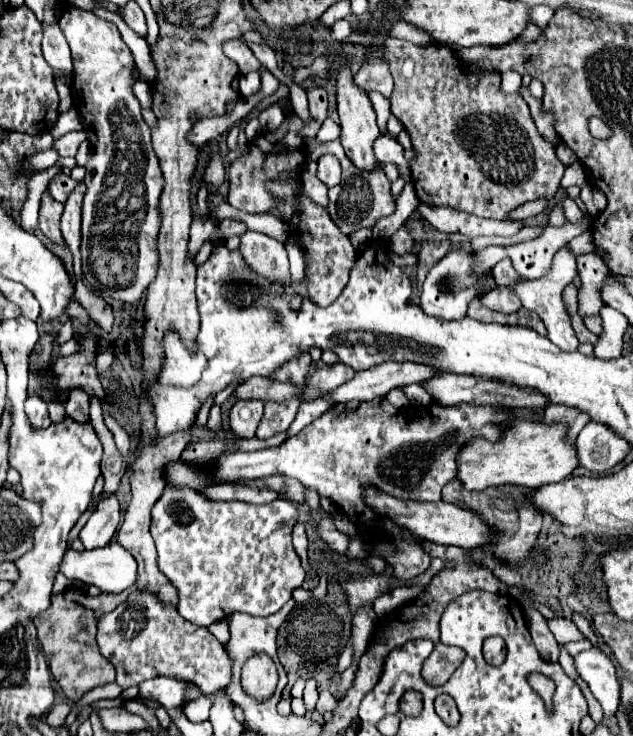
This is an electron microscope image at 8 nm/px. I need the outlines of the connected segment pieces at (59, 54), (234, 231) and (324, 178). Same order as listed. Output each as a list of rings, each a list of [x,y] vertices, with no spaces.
[[[53,24],[53,28],[43,26],[43,56],[47,64],[55,70],[71,78],[73,74],[73,62],[71,62],[71,52],[69,46],[65,44],[65,36],[59,32],[59,26]]]
[[[221,220],[219,230],[223,232],[225,238],[233,238],[233,236],[243,236],[247,232],[247,226],[239,220]]]
[[[323,154],[317,162],[319,162],[319,172],[317,172],[319,180],[325,186],[329,186],[329,188],[337,186],[341,182],[341,166],[339,166],[339,160],[333,154]]]

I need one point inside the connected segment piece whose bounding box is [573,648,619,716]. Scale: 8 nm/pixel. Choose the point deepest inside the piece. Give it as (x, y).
(594, 667)

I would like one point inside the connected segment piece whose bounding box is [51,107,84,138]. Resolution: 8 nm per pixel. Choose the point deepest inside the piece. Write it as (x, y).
(71, 120)

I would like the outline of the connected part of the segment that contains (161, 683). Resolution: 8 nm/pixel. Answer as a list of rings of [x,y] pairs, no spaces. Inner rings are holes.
[[[157,676],[157,678],[151,678],[145,684],[141,684],[139,690],[141,690],[141,696],[155,698],[165,708],[179,708],[181,704],[185,704],[189,684],[181,678]]]

